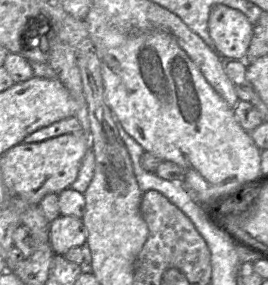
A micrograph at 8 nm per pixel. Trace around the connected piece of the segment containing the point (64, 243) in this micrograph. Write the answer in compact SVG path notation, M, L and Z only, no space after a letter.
M60 215L50 223L49 243L57 255L87 242L87 229L82 218Z

